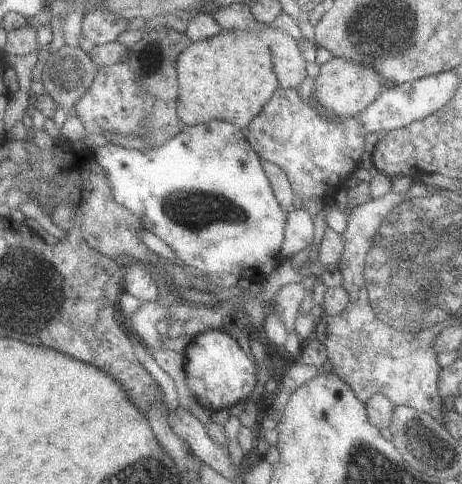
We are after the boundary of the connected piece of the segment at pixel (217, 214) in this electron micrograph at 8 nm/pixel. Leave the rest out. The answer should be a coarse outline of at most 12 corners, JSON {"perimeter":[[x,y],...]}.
{"perimeter":[[224,120],[93,151],[185,265],[256,286],[289,211]]}

